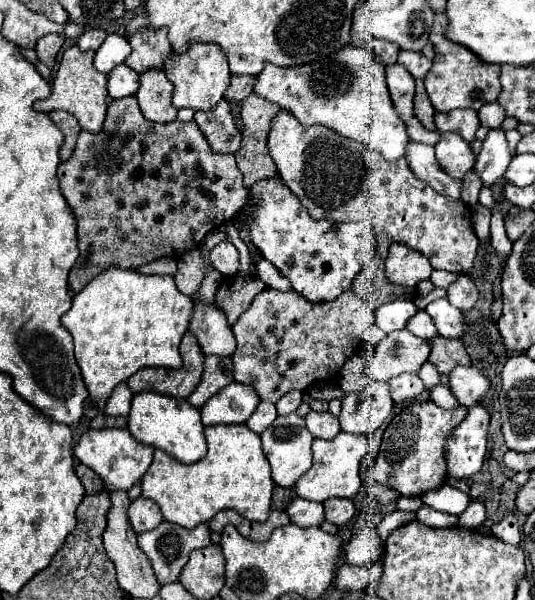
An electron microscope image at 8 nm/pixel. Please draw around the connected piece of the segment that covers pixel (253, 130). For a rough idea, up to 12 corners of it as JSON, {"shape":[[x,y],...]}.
{"shape":[[249,94],[241,102],[237,166],[251,188],[275,178],[267,132],[281,108]]}

